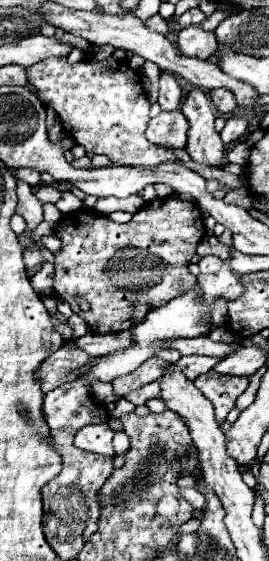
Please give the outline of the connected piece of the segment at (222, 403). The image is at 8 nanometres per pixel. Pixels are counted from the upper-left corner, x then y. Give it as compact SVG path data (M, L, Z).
M209 370L207 374L201 374L201 376L195 378L195 386L205 394L207 400L211 400L211 404L215 406L217 422L223 424L225 416L235 406L235 400L249 386L249 378L223 376L223 374L217 374L217 372Z

